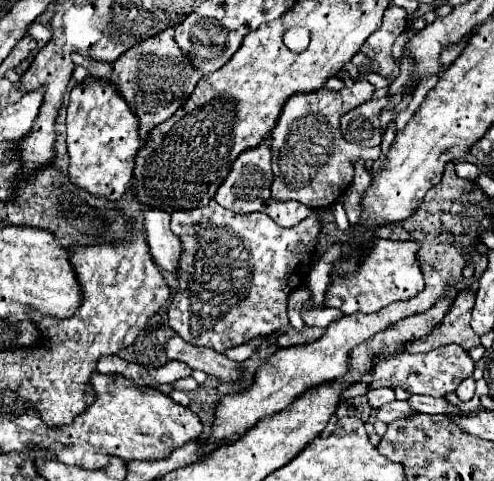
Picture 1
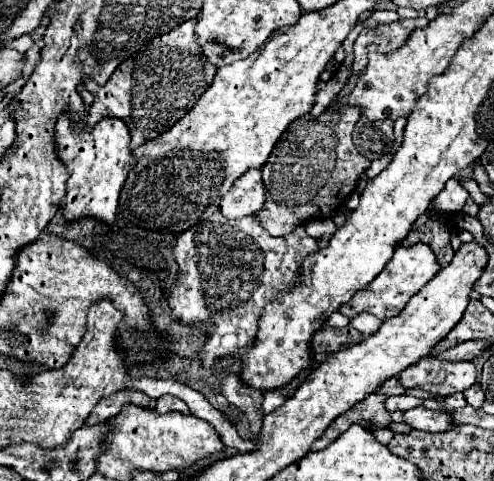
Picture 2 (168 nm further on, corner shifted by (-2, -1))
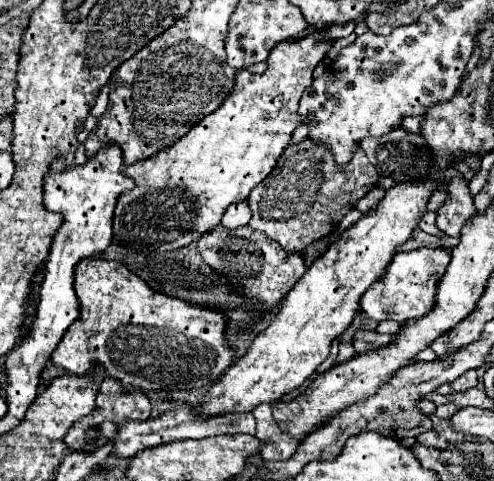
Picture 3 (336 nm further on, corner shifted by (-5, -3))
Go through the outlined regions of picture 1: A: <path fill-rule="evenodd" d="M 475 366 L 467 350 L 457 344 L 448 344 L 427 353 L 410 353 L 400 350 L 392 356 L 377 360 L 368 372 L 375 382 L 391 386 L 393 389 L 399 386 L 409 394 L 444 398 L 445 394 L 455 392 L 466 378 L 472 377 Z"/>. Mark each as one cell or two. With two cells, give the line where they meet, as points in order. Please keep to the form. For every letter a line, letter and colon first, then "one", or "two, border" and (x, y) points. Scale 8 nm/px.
A: one

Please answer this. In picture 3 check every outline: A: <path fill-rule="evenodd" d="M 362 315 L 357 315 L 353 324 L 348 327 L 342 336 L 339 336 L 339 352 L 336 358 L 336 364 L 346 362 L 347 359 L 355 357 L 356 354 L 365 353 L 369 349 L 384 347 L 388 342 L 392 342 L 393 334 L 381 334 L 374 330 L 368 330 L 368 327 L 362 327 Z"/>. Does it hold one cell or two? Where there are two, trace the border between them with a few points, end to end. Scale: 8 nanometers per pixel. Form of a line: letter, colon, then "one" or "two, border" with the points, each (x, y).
A: two, border (359, 327), (351, 339), (351, 346), (357, 353)

